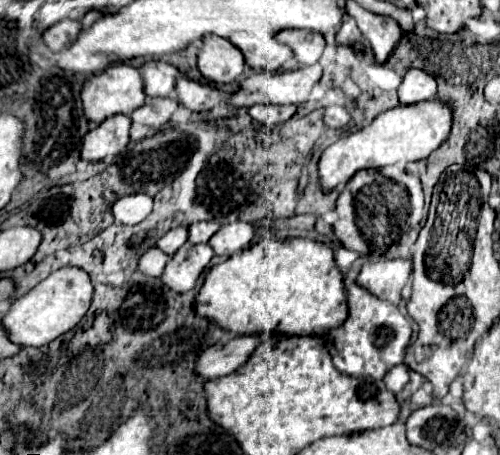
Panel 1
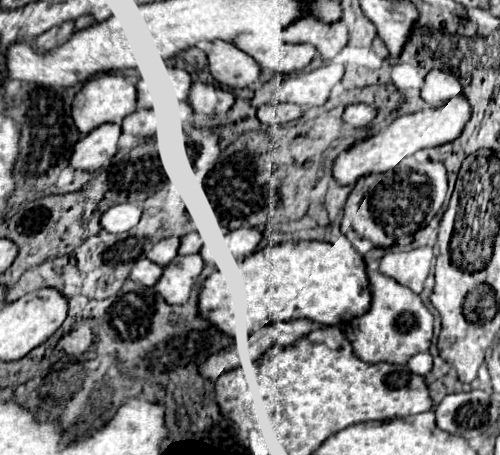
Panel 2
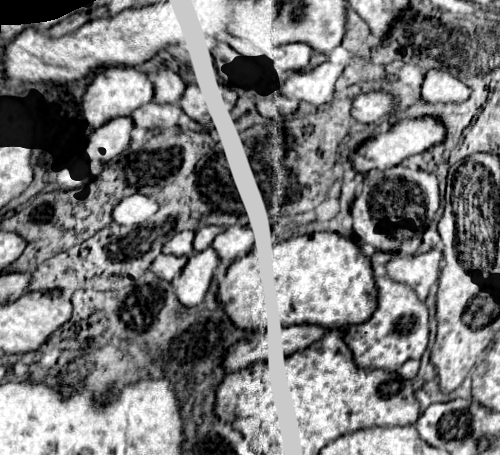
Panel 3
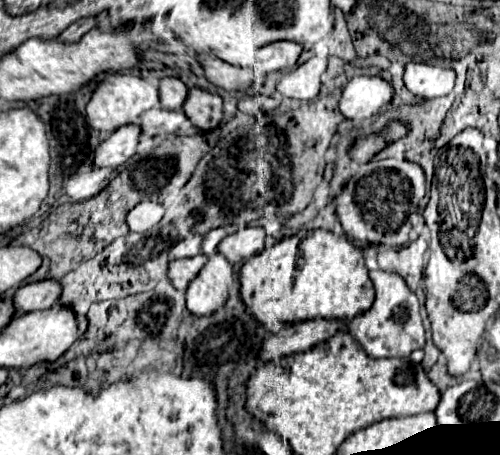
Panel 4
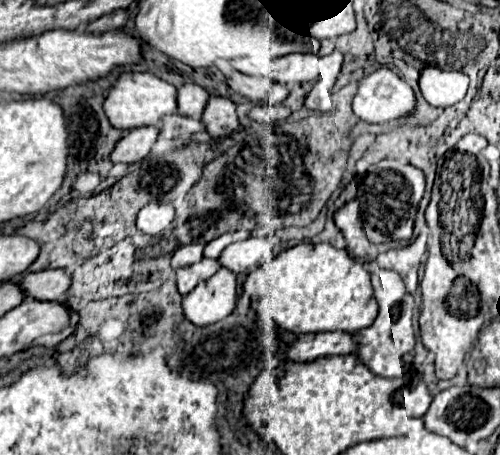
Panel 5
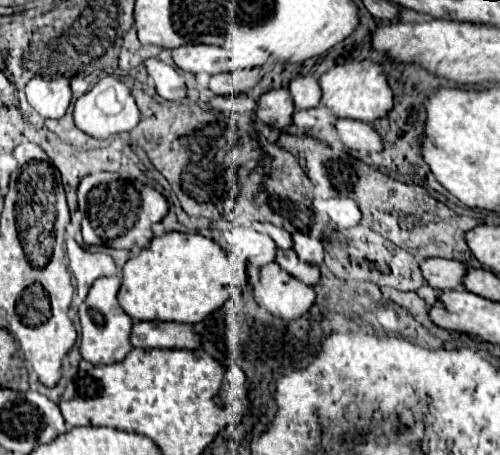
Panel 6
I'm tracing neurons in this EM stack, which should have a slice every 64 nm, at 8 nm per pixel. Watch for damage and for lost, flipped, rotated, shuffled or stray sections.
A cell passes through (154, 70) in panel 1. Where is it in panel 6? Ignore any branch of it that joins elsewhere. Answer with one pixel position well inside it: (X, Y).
(305, 92)

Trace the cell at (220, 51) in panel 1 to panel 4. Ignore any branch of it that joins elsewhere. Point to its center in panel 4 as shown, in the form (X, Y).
(224, 76)

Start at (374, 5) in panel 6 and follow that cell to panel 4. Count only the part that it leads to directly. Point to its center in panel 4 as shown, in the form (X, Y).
(74, 33)

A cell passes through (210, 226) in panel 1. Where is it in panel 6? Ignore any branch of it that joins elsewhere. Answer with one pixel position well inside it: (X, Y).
(279, 235)

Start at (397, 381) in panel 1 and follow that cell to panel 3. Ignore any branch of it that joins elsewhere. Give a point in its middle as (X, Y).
(409, 371)

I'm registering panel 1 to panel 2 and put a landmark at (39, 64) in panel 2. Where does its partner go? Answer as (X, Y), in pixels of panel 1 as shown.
(55, 54)

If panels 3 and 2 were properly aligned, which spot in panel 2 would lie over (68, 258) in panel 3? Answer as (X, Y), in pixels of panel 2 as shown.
(60, 266)

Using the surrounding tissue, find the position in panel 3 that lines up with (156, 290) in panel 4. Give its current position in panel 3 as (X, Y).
(146, 283)

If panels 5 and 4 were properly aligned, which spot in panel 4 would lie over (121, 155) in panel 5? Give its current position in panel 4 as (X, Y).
(113, 157)

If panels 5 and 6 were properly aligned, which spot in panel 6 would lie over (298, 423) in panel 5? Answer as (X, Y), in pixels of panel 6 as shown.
(203, 414)

